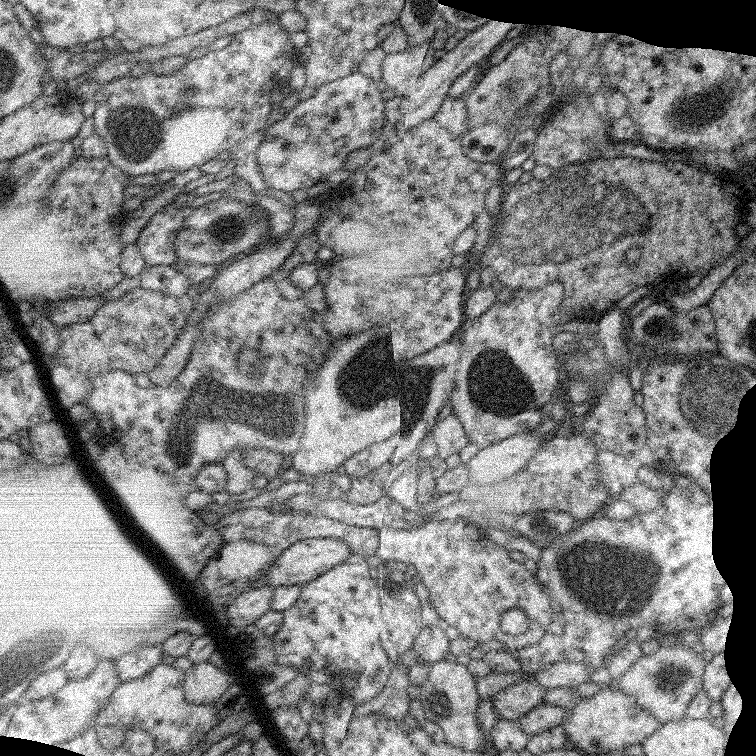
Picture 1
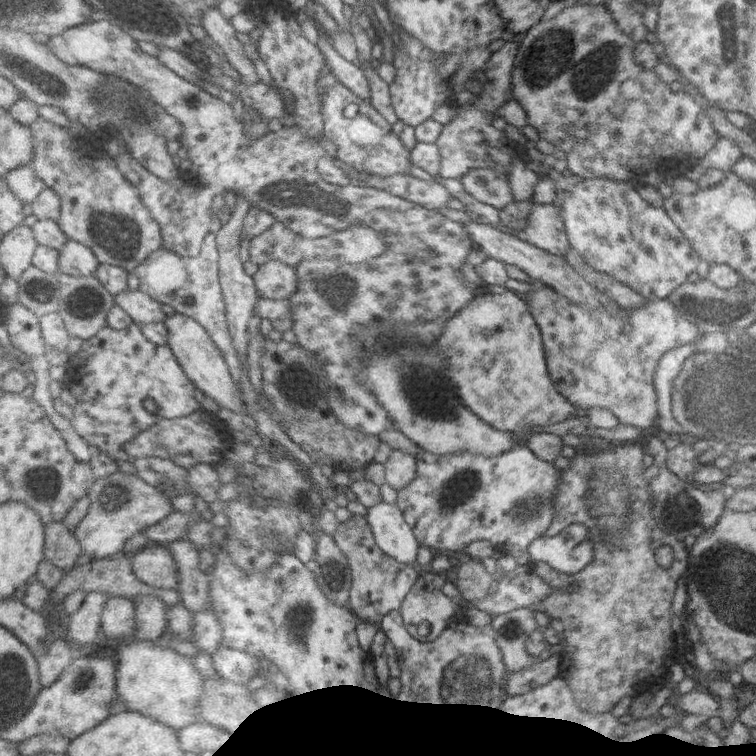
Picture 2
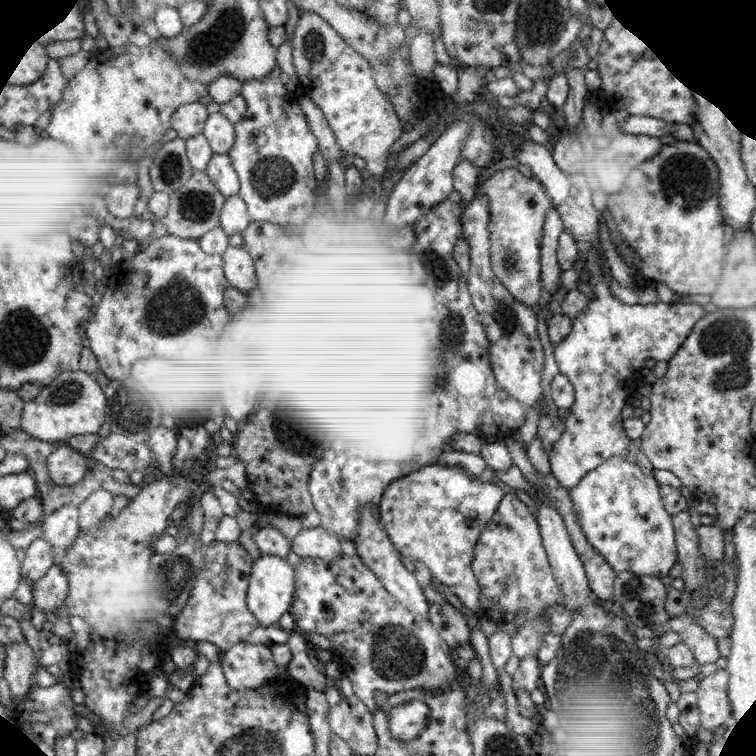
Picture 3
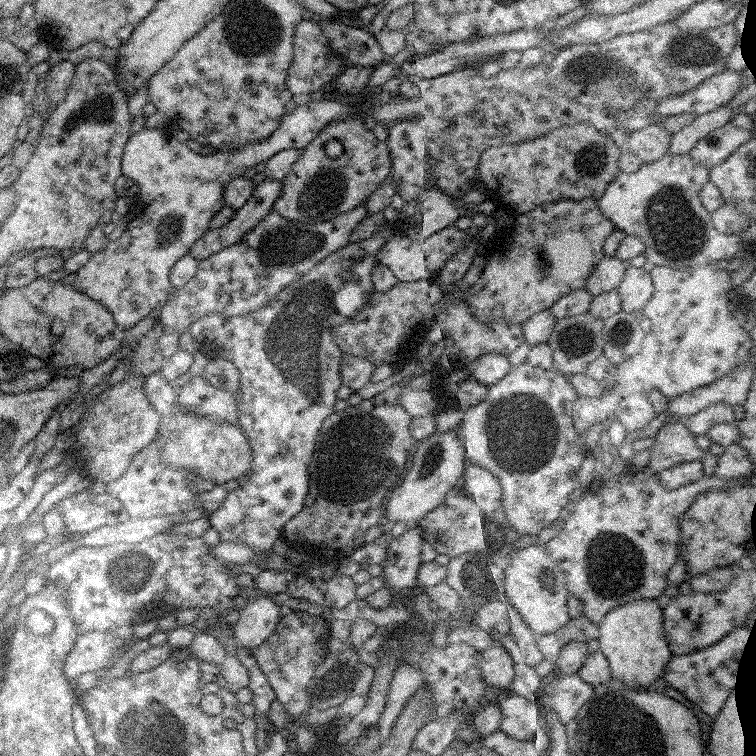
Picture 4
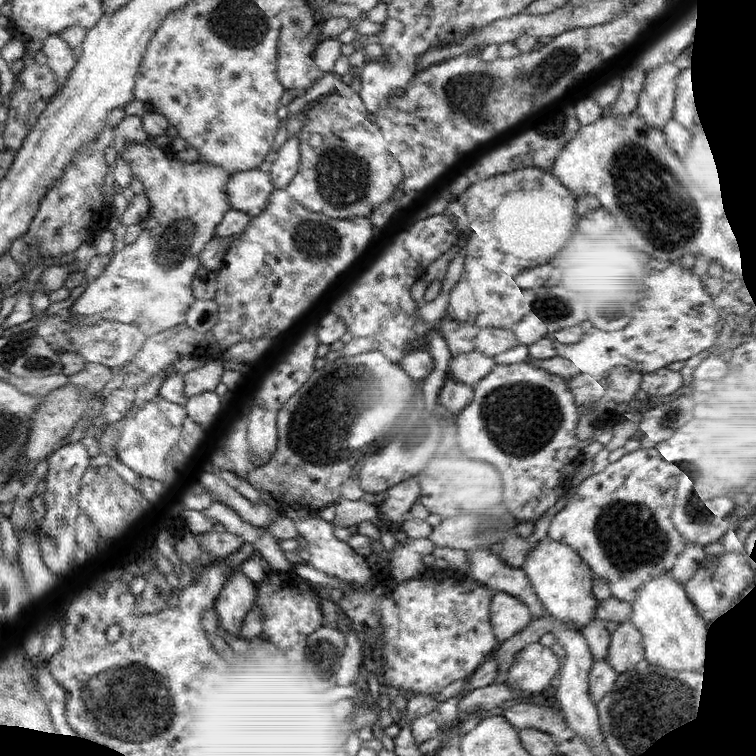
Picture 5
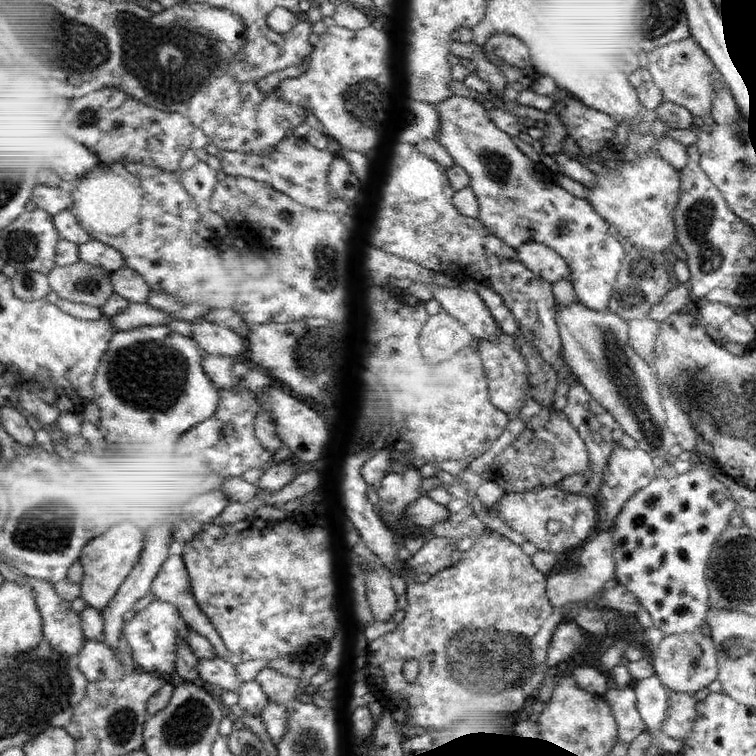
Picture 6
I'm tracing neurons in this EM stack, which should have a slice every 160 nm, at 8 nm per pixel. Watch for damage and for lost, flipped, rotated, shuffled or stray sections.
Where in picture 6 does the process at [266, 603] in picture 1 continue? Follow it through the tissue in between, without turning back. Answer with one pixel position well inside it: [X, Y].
[214, 339]

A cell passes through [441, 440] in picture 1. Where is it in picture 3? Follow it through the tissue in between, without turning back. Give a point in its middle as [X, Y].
[317, 542]

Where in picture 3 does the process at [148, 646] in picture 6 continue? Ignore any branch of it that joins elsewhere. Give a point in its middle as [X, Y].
[8, 492]

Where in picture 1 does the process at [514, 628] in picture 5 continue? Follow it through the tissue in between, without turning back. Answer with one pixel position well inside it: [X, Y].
[512, 704]

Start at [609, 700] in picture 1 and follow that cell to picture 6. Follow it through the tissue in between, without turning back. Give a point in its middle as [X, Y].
[179, 740]

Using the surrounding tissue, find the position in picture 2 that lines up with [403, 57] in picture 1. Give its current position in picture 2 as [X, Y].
[716, 292]

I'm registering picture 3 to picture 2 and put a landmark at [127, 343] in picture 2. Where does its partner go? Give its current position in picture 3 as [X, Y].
[201, 273]

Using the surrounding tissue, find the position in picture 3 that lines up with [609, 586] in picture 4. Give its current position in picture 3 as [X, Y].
[3, 358]

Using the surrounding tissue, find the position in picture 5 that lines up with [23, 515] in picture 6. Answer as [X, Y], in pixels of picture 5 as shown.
[654, 528]

